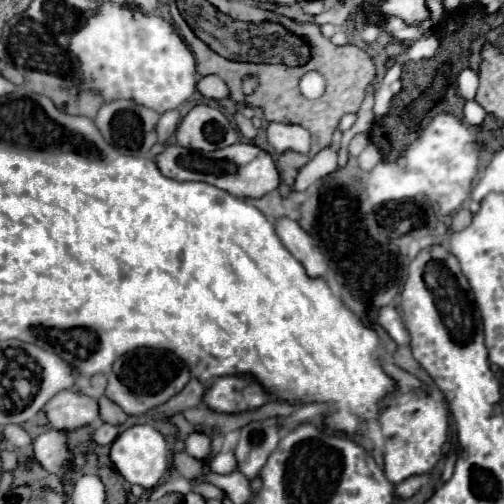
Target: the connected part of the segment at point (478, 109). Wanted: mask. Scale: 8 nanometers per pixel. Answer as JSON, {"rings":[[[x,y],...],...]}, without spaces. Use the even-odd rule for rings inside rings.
{"rings":[[[466,100],[466,106],[464,106],[464,122],[466,124],[480,126],[484,116],[486,116],[486,112],[484,112],[484,108],[476,100]]]}

